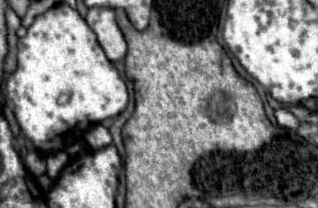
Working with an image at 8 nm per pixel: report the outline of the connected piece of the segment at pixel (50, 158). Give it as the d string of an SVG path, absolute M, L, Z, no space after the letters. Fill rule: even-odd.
M55 151L47 155L47 175L51 179L57 179L57 175L61 173L61 169L65 167L65 163L69 161L69 153L67 151Z

